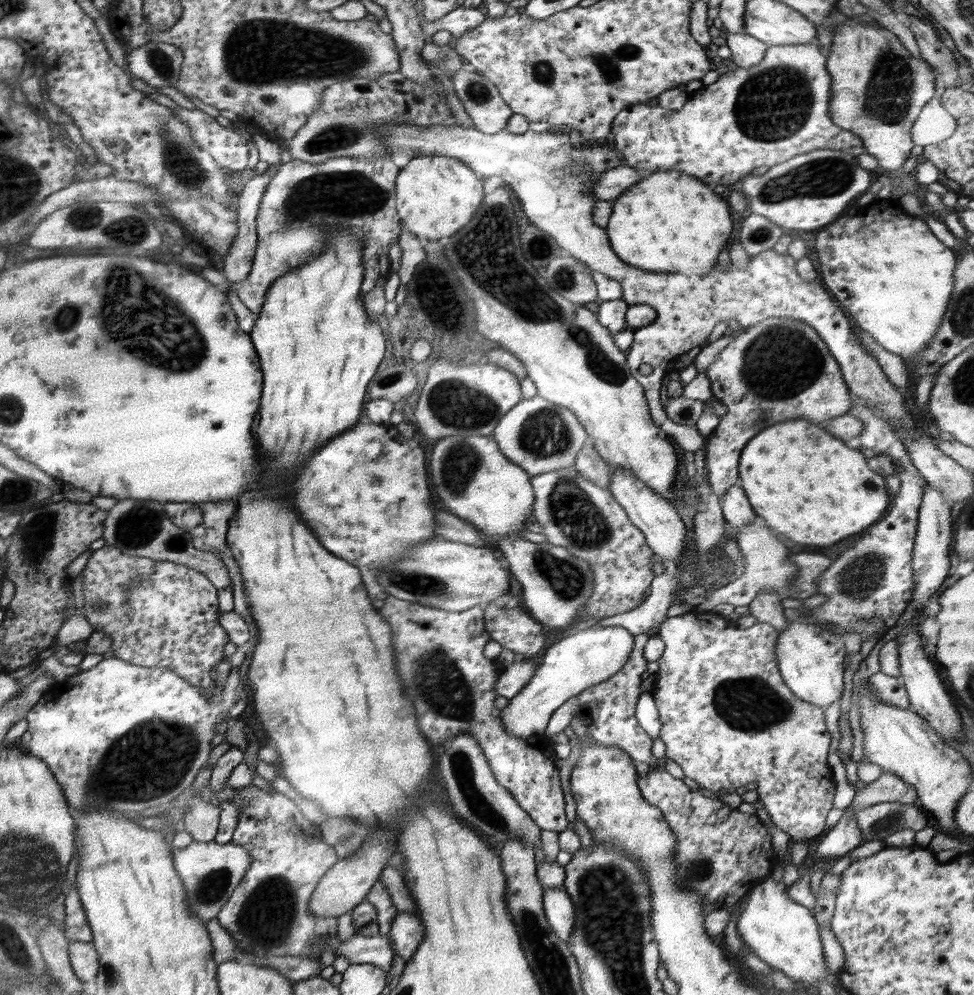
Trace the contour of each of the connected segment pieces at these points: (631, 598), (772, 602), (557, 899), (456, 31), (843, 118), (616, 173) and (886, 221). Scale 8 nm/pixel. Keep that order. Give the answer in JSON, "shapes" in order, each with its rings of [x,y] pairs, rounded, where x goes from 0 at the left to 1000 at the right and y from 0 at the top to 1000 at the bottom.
{"shapes":[[[[589,468],[548,477],[545,487],[549,498],[547,518],[550,526],[556,527],[561,543],[603,565],[608,574],[608,597],[597,618],[617,624],[655,611],[671,583],[669,564],[674,558],[664,548],[661,536],[647,525],[628,495],[601,481]]],[[[782,594],[771,603],[768,608],[768,617],[771,617],[777,626],[793,627],[799,637],[807,634],[811,625],[805,619],[805,611],[802,608],[800,597],[795,594]]],[[[560,894],[557,901],[560,922],[573,943],[584,947],[589,933],[589,910],[583,896],[577,894]]],[[[470,7],[446,22],[437,21],[434,26],[435,34],[438,36],[446,35],[448,31],[455,33],[464,32],[464,44],[468,44],[477,32],[487,30],[496,23],[499,16],[491,7]]],[[[864,22],[854,39],[848,68],[854,77],[852,87],[851,116],[853,122],[867,132],[881,135],[889,154],[901,161],[901,166],[910,174],[924,171],[939,147],[935,141],[935,130],[945,112],[960,94],[960,79],[957,68],[949,59],[940,58],[920,37],[908,27]]],[[[639,166],[624,171],[614,178],[606,190],[606,194],[610,196],[612,202],[630,201],[639,193],[643,193],[647,187],[651,187],[657,179],[659,179],[659,175],[655,175],[651,169]]],[[[901,197],[897,205],[875,219],[860,219],[850,224],[838,237],[836,249],[844,272],[844,284],[870,317],[876,319],[883,331],[889,333],[912,354],[936,363],[962,335],[975,296],[979,291],[982,255],[969,246],[951,223],[934,217],[924,203],[910,202]]]]}

